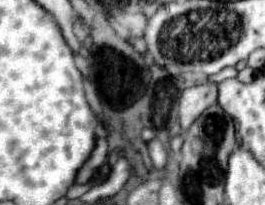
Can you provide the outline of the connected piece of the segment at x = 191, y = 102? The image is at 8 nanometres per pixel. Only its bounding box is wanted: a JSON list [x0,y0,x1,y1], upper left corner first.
[180,82,218,130]

